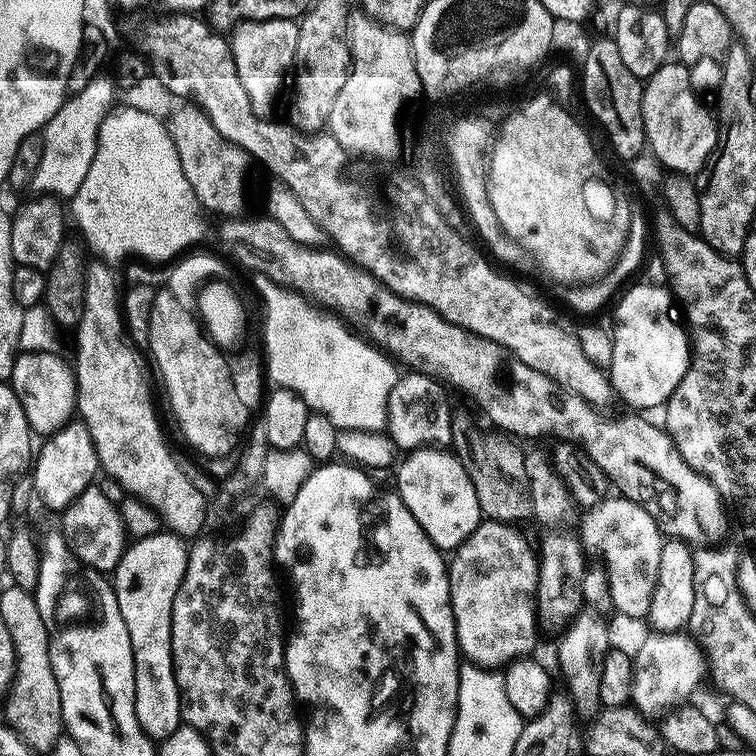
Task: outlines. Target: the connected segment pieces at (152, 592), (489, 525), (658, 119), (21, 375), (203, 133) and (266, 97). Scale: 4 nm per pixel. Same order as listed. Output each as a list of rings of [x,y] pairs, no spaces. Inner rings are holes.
[[[161,530],[152,536],[133,539],[110,576],[134,650],[136,713],[144,732],[156,742],[165,740],[182,723],[180,691],[172,665],[172,611],[174,594],[178,594],[178,586],[182,586],[186,574],[189,551],[185,537]]]
[[[485,519],[451,553],[447,565],[456,640],[465,661],[499,669],[527,657],[536,648],[536,579],[538,558],[511,524]],[[500,664],[500,665],[499,665]]]
[[[666,62],[643,81],[642,122],[647,147],[663,167],[668,172],[695,177],[696,172],[703,173],[713,159],[718,143],[718,120],[696,97],[692,76],[688,72],[691,71],[687,64]]]
[[[23,352],[13,362],[10,379],[14,394],[18,394],[18,402],[22,402],[22,410],[26,410],[28,425],[33,433],[47,438],[63,428],[73,419],[76,412],[76,378],[73,369],[55,352]]]
[[[188,110],[186,114],[178,114],[176,120],[167,123],[167,132],[175,143],[175,149],[178,150],[183,174],[190,182],[201,207],[206,210],[210,208],[226,218],[239,215],[246,202],[244,190],[248,170],[252,167],[248,153],[219,134],[202,110]]]
[[[243,20],[230,32],[234,54],[234,66],[238,66],[238,78],[250,94],[250,102],[256,116],[273,115],[272,107],[284,88],[284,79],[289,79],[296,63],[299,23],[295,20]]]

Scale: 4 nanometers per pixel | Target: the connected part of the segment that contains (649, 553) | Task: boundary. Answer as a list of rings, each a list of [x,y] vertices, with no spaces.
[[[606,498],[601,504],[595,504],[593,508],[583,513],[584,521],[578,527],[579,535],[585,549],[597,548],[602,557],[602,563],[608,570],[608,580],[654,580],[658,582],[658,561],[662,559],[662,546],[665,542],[665,535],[660,527],[634,502],[623,498]]]

